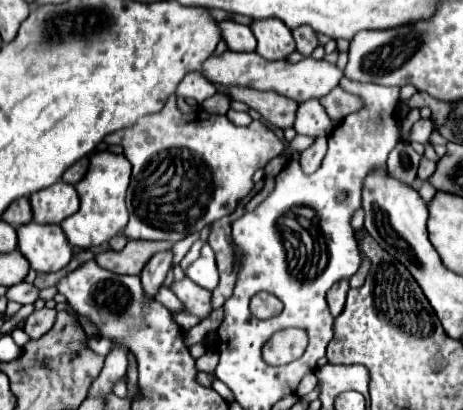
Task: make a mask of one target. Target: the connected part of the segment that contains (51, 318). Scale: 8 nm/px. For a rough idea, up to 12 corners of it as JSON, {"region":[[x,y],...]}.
{"region":[[35,310],[25,320],[27,334],[41,338],[55,322],[55,310]]}

